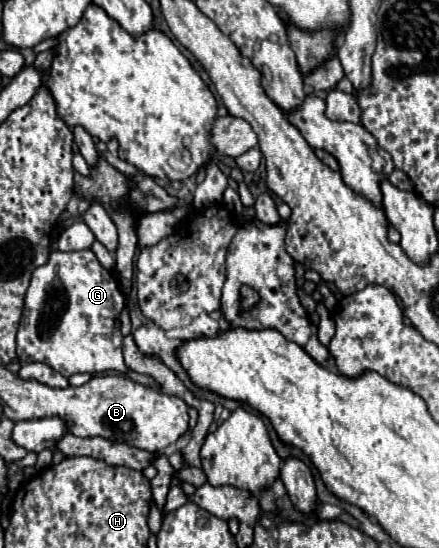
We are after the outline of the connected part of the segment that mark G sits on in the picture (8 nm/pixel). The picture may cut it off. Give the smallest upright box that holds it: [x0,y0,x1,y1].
[17,249,153,385]

